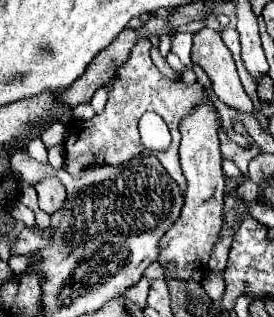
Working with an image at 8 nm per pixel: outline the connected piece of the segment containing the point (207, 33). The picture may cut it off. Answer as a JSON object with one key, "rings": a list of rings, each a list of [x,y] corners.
{"rings":[[[202,28],[194,34],[192,62],[202,66],[212,82],[214,94],[230,108],[246,114],[254,114],[254,104],[244,92],[236,63],[224,46],[220,34],[210,28]]]}

